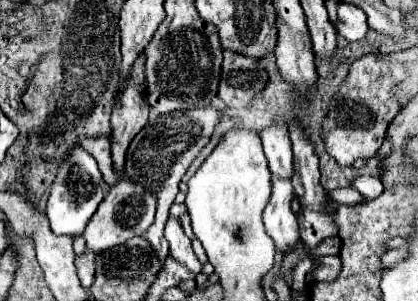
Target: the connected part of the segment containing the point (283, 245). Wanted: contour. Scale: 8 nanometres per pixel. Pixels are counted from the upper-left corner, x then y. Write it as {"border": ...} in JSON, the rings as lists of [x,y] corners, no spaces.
{"border":[[[275,176],[271,182],[271,198],[263,212],[263,222],[267,234],[275,240],[275,246],[289,252],[299,240],[299,222],[291,210],[291,200],[295,198],[291,178]]]}

